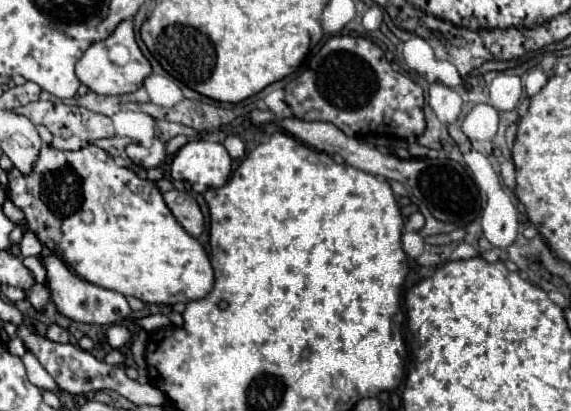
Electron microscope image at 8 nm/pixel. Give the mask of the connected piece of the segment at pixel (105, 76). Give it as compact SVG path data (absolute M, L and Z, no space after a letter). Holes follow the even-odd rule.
M124 19L122 23L118 23L118 27L112 31L112 35L108 35L106 39L90 45L76 63L76 77L80 79L80 83L84 83L90 91L100 93L100 95L134 93L136 89L142 87L142 81L150 75L150 71L152 71L152 67L150 67L148 59L142 55L138 43L136 43L134 29L132 29L132 19ZM114 45L124 45L130 51L130 61L126 65L116 65L116 63L110 61L110 49Z

